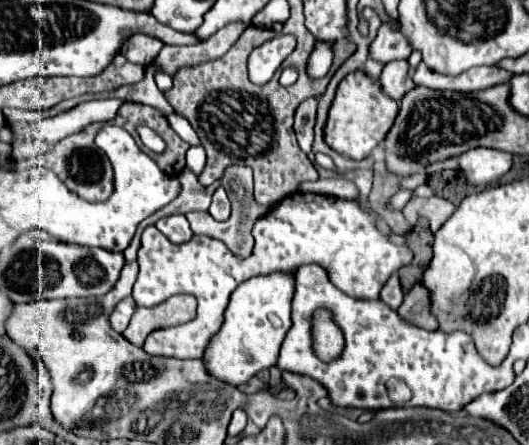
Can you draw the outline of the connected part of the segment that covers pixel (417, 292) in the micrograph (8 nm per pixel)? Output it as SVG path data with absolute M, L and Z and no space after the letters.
M417 283L405 295L405 301L397 309L397 313L401 315L401 319L405 319L407 323L413 323L421 329L427 329L427 331L437 329L437 319L429 313L429 293L421 283Z

